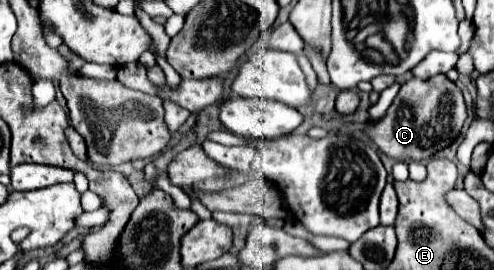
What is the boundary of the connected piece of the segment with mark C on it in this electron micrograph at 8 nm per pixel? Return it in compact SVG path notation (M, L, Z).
M437 74L427 80L409 78L401 86L385 118L371 124L367 134L383 154L395 160L427 160L461 134L465 120L467 106L461 90L445 74Z

